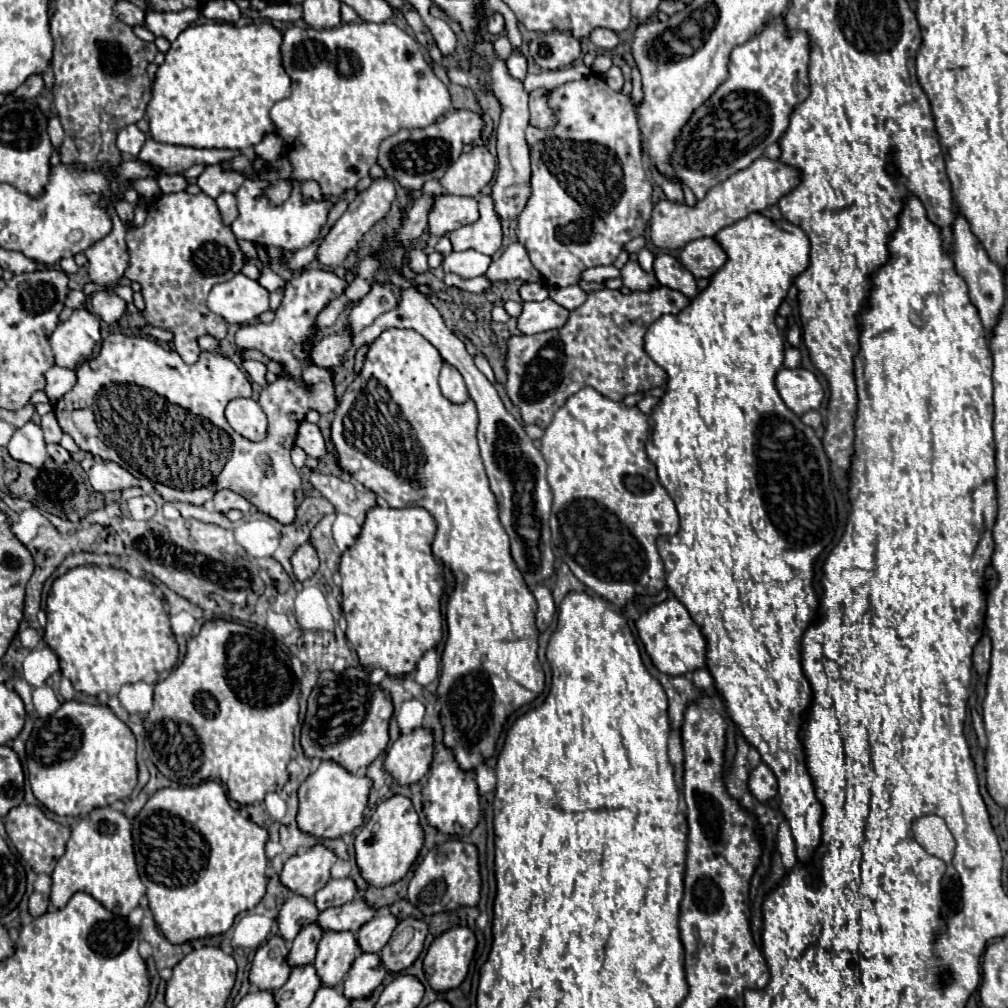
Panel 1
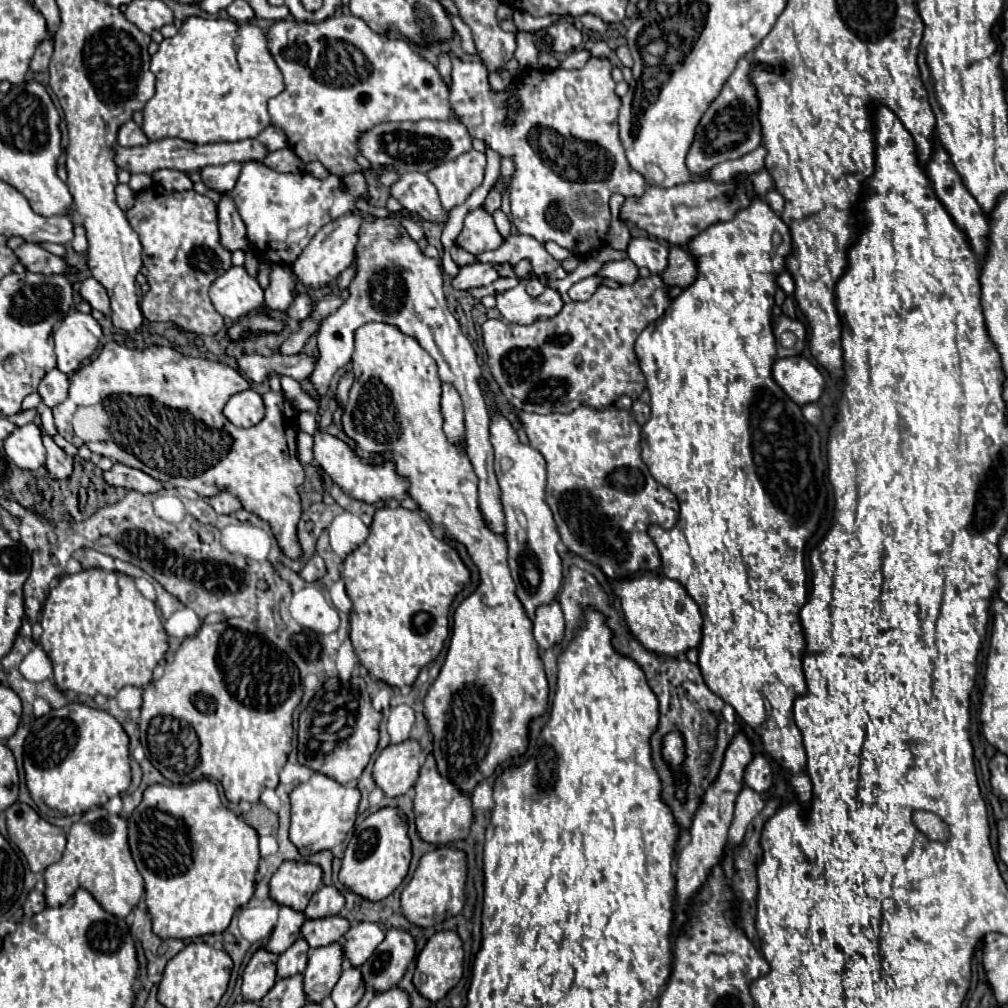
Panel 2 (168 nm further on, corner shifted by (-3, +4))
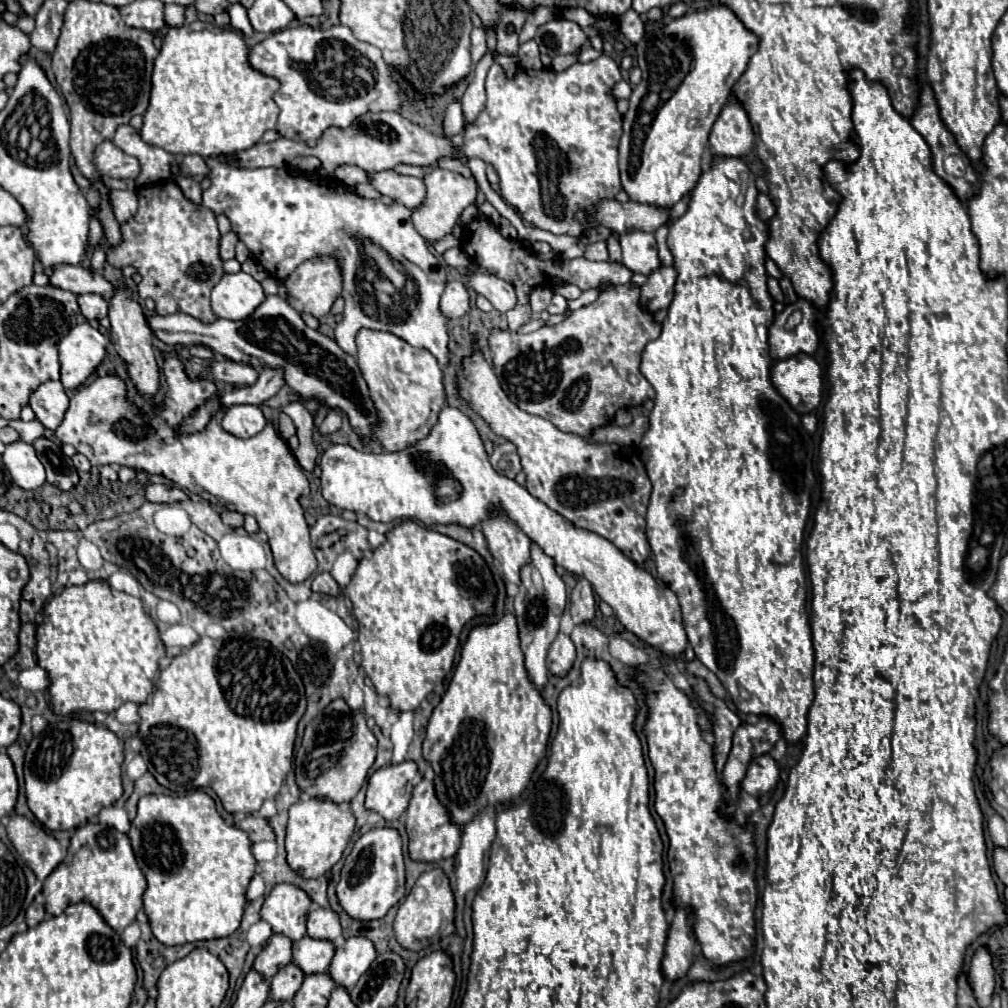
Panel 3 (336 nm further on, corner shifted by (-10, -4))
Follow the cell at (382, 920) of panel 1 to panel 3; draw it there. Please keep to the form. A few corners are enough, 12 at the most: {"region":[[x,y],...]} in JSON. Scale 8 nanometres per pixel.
{"region":[[364,936],[336,948],[328,976],[350,990],[372,964],[376,948]]}

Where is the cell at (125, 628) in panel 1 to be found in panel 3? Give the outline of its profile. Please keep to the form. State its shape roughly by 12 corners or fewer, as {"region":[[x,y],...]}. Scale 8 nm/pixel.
{"region":[[66,586],[36,628],[50,708],[144,704],[164,656],[140,598]]}

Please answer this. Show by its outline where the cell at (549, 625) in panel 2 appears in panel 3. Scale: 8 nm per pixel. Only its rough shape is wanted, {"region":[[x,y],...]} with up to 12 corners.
{"region":[[560,634],[548,652],[548,670],[566,676],[576,648],[570,636]]}

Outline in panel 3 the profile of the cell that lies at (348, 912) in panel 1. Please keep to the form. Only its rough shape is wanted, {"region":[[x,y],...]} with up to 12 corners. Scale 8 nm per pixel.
{"region":[[304,936],[292,944],[292,964],[306,976],[326,974],[334,944]]}

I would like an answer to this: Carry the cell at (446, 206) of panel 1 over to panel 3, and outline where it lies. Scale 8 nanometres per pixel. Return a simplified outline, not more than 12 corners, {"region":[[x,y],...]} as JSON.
{"region":[[394,170],[368,172],[370,184],[414,210],[426,186]]}

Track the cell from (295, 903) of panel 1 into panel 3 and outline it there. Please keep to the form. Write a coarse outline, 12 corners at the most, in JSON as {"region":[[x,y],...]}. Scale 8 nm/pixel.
{"region":[[272,936],[252,968],[266,980],[290,964],[292,942]]}

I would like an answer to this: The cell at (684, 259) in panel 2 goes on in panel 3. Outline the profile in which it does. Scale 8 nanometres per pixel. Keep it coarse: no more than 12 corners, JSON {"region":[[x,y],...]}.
{"region":[[660,266],[640,286],[648,312],[670,306],[674,266]]}

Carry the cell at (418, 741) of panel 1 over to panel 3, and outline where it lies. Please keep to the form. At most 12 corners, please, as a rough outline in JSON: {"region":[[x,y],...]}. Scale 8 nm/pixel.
{"region":[[414,762],[376,770],[364,806],[386,822],[410,802]]}

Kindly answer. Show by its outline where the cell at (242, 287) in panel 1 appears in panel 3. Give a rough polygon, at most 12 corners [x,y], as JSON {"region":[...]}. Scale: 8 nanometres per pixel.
{"region":[[246,272],[212,288],[218,318],[244,320],[262,304],[262,286]]}

